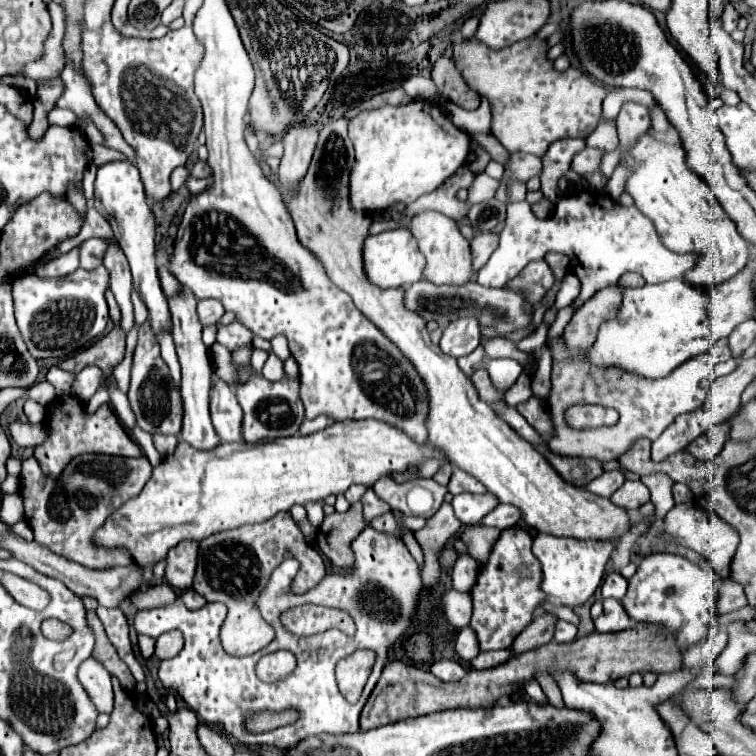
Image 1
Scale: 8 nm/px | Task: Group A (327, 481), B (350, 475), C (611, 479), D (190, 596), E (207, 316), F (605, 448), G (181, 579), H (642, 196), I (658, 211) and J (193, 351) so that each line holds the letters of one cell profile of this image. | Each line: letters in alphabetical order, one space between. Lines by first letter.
A B
C
D
E
F
G
H I
J

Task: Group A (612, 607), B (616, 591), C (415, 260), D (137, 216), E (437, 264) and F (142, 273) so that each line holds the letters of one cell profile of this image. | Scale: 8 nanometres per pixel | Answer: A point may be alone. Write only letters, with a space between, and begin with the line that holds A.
A
B
C
D F
E

